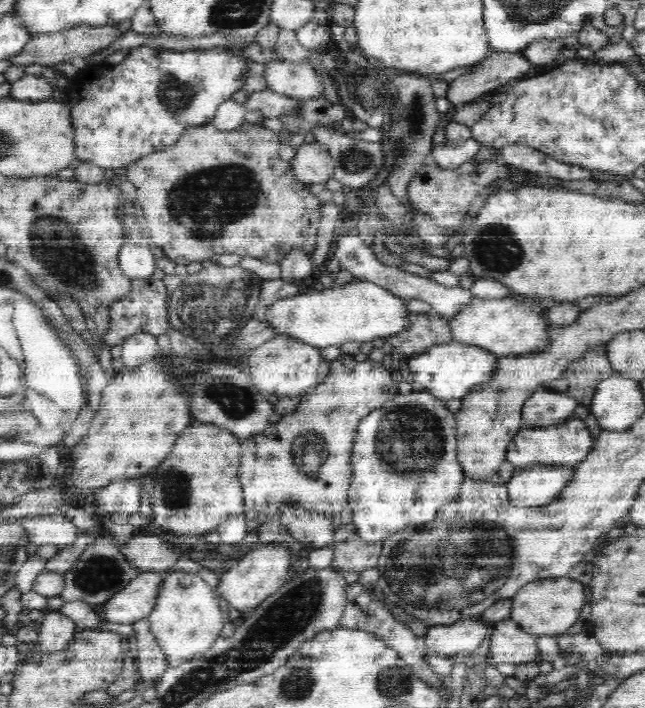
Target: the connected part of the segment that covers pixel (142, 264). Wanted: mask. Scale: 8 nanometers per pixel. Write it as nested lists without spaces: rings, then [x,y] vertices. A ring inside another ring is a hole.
[[[125,242],[119,254],[119,265],[128,278],[144,278],[154,274],[154,256],[150,248]]]

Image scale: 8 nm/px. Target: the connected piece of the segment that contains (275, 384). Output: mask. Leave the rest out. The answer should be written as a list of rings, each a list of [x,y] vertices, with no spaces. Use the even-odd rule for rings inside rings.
[[[280,335],[252,351],[254,356],[245,370],[254,378],[254,384],[267,394],[275,393],[279,397],[301,395],[317,384],[318,370],[323,361],[318,347]]]

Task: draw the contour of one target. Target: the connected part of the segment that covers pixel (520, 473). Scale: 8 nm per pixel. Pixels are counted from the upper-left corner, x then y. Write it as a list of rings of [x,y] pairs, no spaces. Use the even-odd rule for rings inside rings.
[[[526,464],[504,476],[509,501],[515,507],[543,506],[561,498],[562,489],[572,480],[573,467]]]

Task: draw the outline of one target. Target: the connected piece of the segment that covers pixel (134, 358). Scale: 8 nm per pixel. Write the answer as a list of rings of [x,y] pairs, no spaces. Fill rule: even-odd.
[[[140,332],[127,338],[121,345],[121,358],[125,367],[134,369],[144,362],[150,361],[154,352],[160,349],[157,336],[148,332]]]

